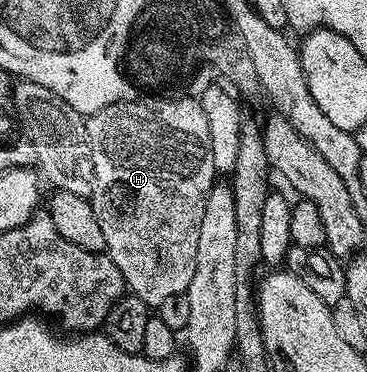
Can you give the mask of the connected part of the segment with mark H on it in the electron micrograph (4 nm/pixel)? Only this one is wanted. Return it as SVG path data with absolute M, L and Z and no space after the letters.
M191 95L118 101L87 117L87 134L91 140L95 176L89 200L93 207L93 215L97 215L97 223L105 234L105 252L113 263L117 263L117 271L121 271L124 286L149 307L158 307L165 303L169 295L186 293L189 283L193 280L193 271L197 271L197 239L201 235L201 218L205 216L205 199L209 199L209 191L217 184L217 170L213 161L213 151L210 149L209 122L205 117L205 111L202 110L201 101Z

